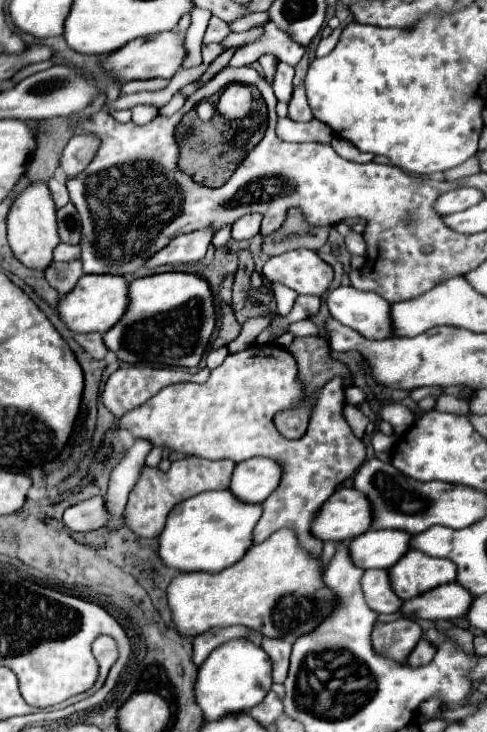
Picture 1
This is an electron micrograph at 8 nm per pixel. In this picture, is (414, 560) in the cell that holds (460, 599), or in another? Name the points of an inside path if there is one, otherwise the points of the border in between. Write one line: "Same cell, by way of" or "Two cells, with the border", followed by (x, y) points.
Two cells, with the border (404, 602), (419, 595), (424, 595), (427, 591), (439, 587), (439, 585), (446, 585), (457, 580)

